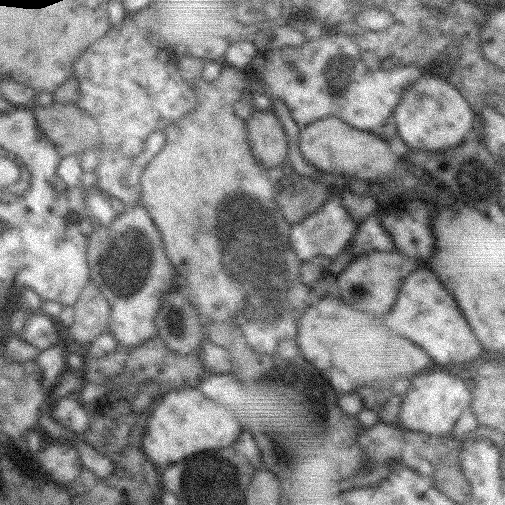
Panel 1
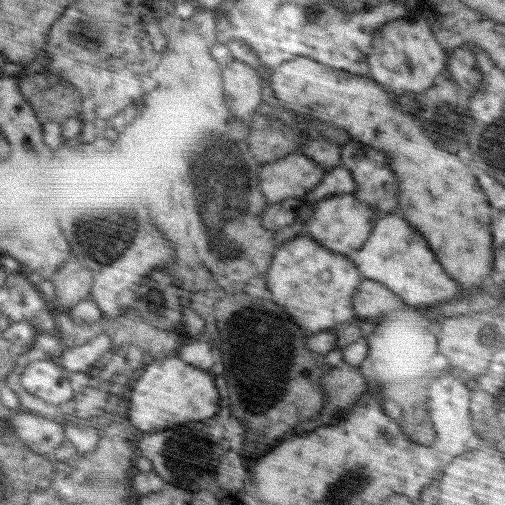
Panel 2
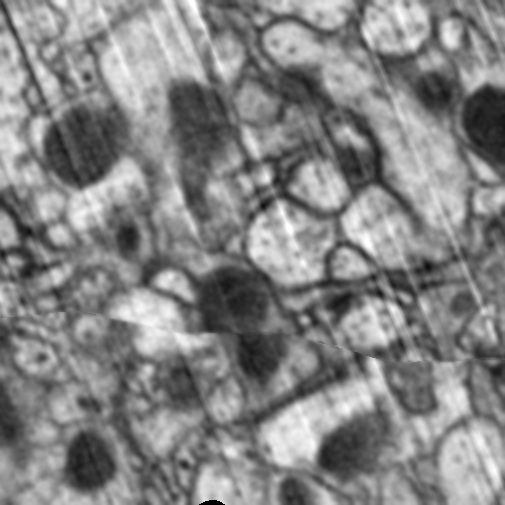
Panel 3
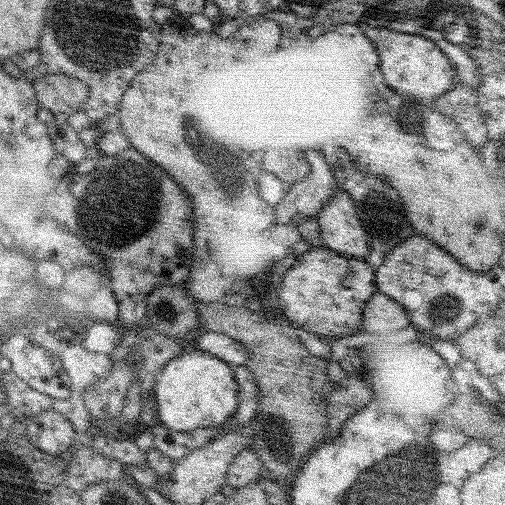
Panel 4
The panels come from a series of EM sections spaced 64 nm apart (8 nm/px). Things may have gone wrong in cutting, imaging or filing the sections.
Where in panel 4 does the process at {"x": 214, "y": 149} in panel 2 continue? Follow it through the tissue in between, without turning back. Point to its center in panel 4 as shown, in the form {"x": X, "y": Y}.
{"x": 178, "y": 111}

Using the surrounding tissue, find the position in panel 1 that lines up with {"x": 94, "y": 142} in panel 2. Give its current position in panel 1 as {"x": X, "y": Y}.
{"x": 115, "y": 174}

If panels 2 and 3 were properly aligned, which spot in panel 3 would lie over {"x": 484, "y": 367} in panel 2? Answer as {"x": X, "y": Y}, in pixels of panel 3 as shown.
{"x": 456, "y": 339}

